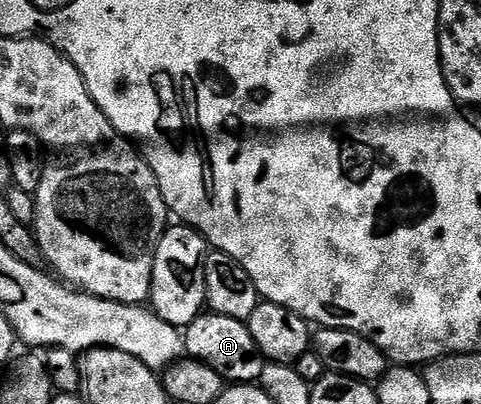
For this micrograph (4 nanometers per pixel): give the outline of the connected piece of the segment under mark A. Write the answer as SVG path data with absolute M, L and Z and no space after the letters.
M212 311L202 312L190 325L184 326L183 349L196 361L207 363L207 367L219 371L219 375L229 383L260 382L261 372L267 363L259 347L255 347L255 339L251 339L251 331L246 322Z

